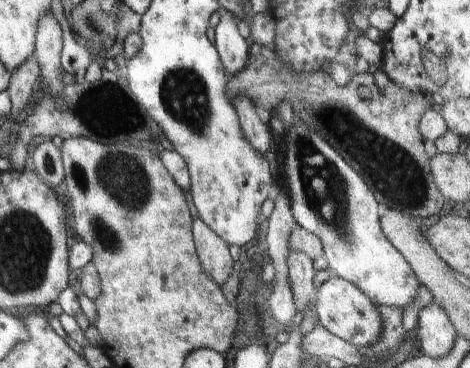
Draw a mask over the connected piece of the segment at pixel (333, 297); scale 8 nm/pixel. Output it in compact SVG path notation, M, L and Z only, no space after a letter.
M333 275L317 288L315 306L318 324L358 350L376 345L383 334L383 319L379 307L356 284L342 278Z

